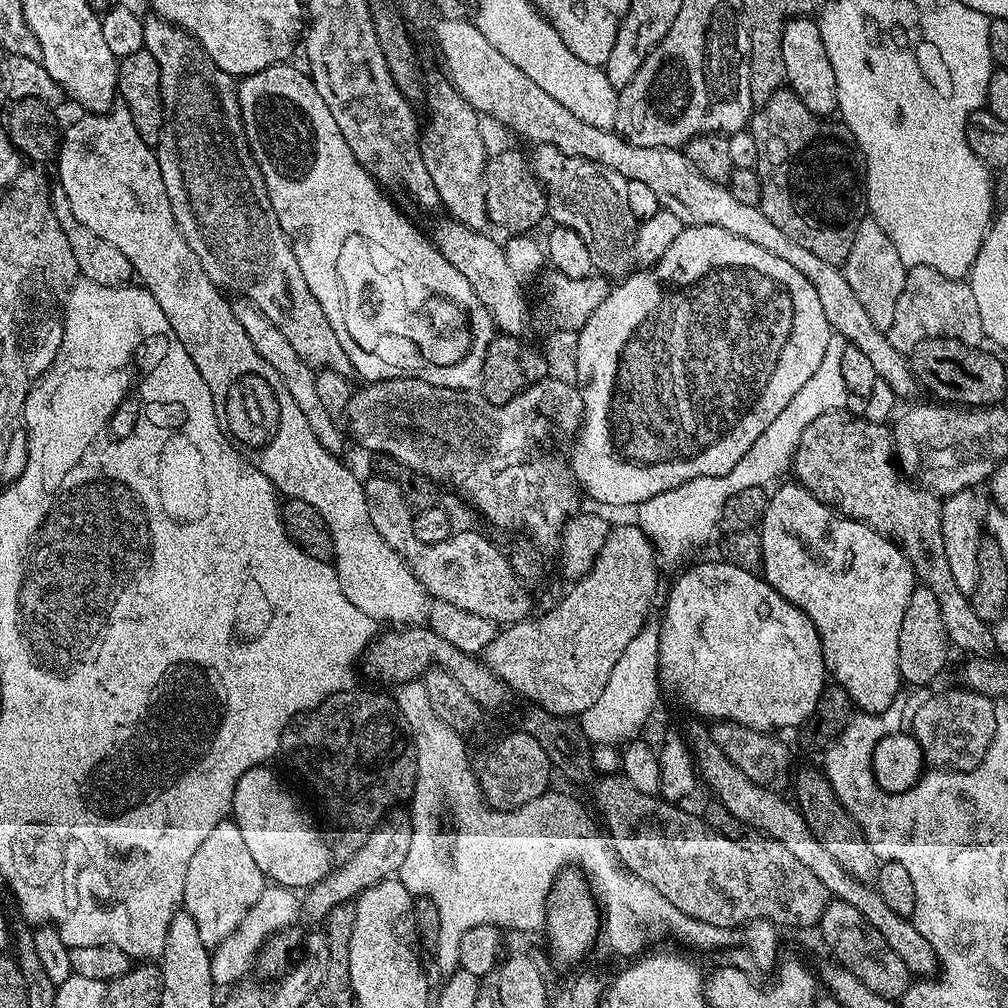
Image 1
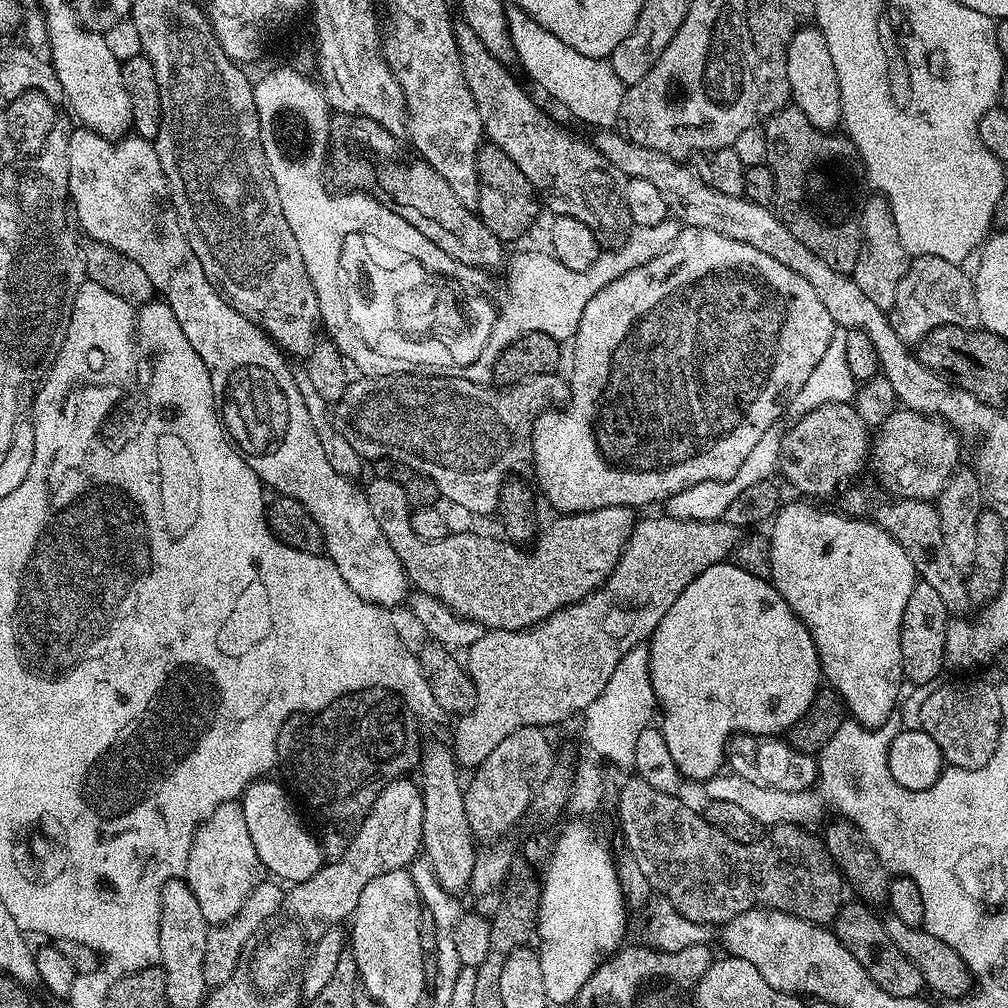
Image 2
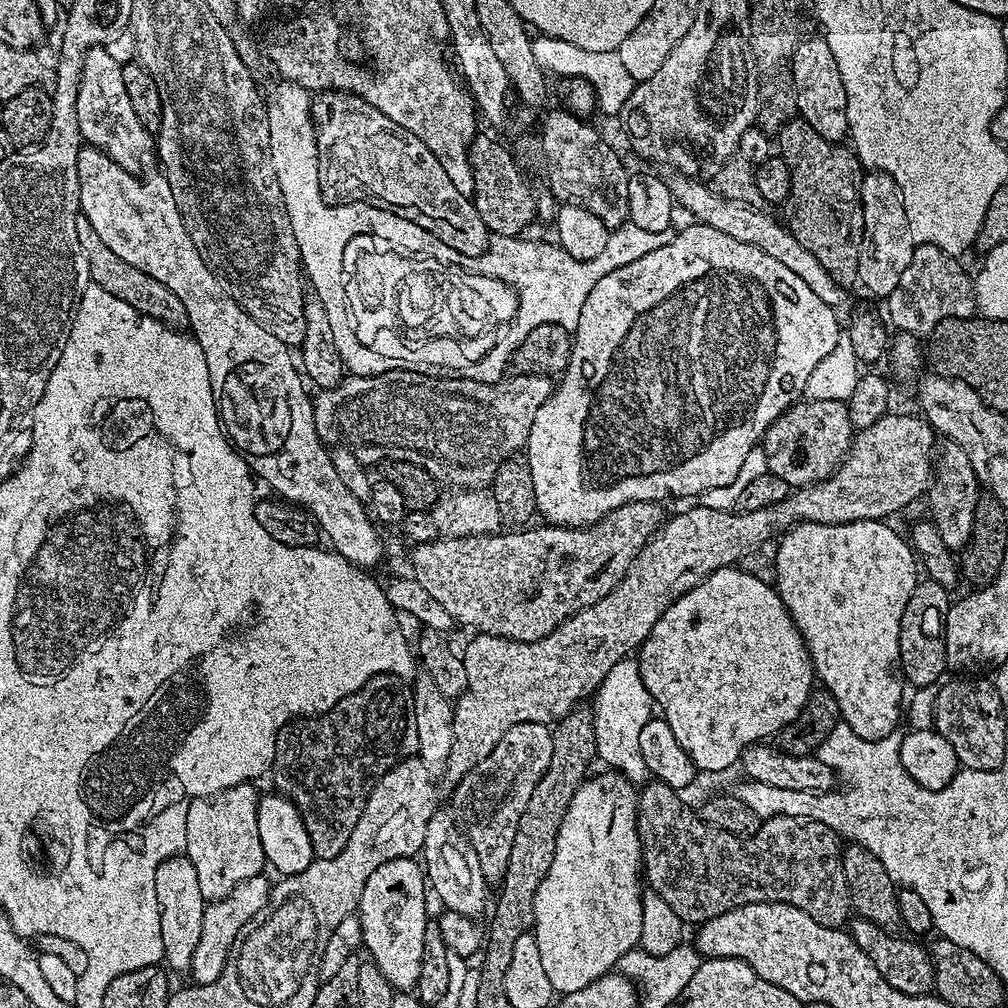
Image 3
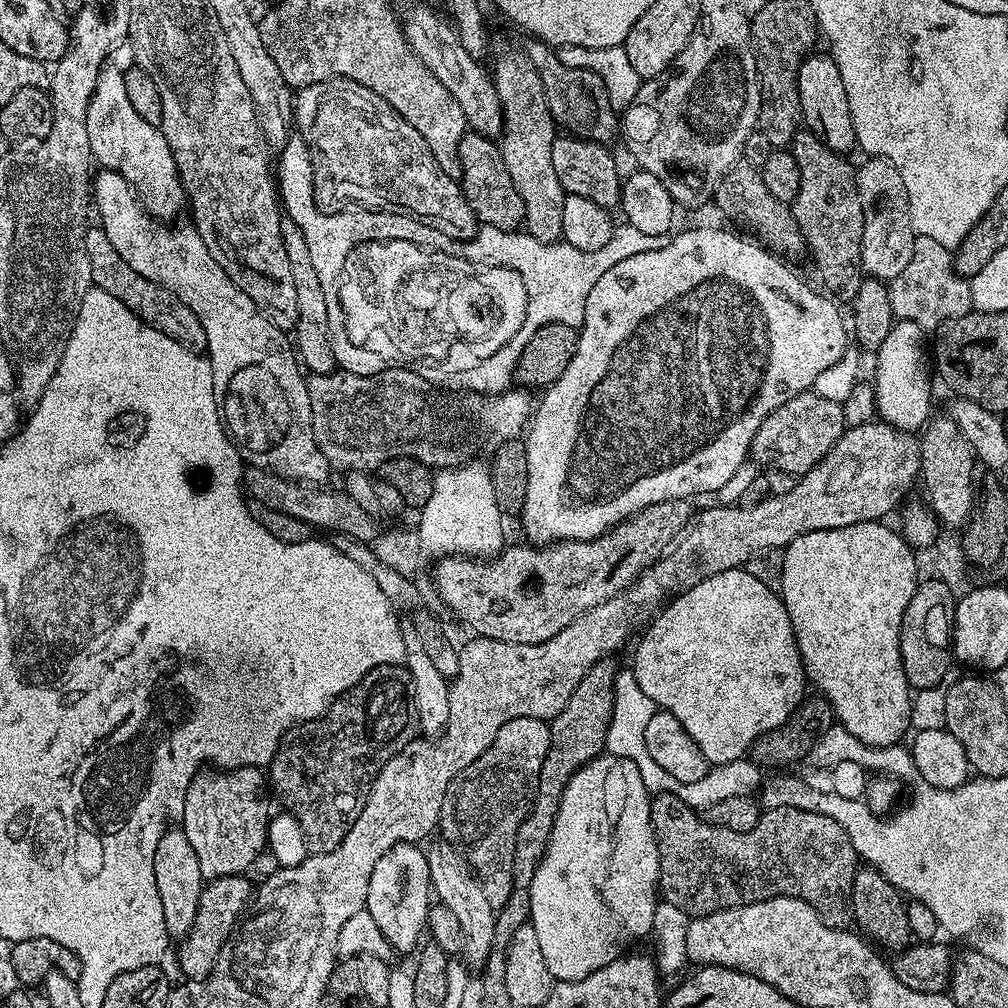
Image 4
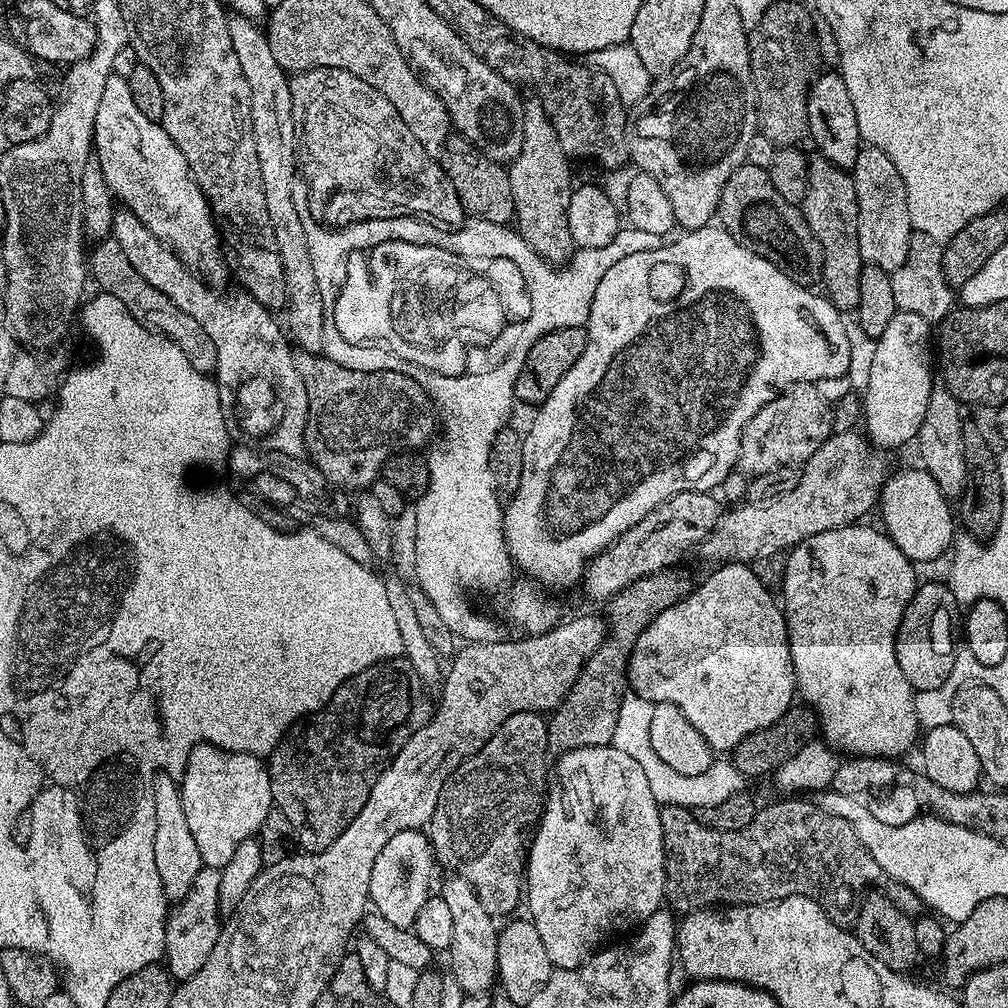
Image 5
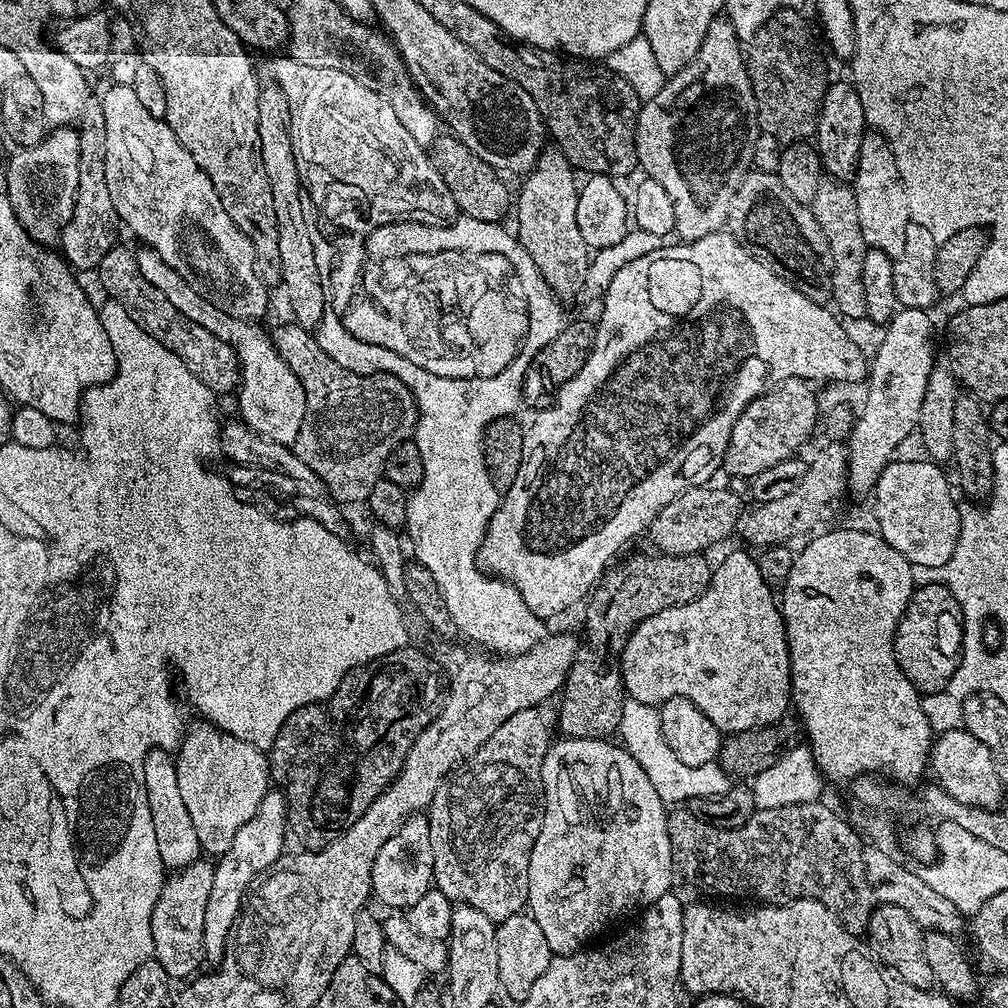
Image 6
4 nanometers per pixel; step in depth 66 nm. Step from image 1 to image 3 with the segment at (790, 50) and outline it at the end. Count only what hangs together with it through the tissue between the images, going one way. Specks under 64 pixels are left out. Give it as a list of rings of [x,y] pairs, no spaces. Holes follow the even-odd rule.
[[[812,34],[801,39],[798,50],[792,55],[792,73],[796,87],[796,110],[799,119],[805,120],[822,138],[843,141],[848,136],[846,118],[846,86],[842,86],[842,74],[838,74],[838,62],[824,41],[823,35]]]

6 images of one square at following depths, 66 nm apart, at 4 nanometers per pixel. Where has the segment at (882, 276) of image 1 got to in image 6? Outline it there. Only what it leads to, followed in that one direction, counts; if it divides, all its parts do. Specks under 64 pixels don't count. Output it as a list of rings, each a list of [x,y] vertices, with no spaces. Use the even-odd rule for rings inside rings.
[[[875,130],[865,131],[862,138],[862,150],[858,154],[854,191],[858,202],[858,222],[862,226],[864,243],[869,248],[882,250],[882,254],[893,258],[902,254],[902,246],[906,243],[906,226],[910,223],[906,190],[904,189],[904,183],[900,181],[898,162],[894,162],[894,154],[890,150],[888,141]]]

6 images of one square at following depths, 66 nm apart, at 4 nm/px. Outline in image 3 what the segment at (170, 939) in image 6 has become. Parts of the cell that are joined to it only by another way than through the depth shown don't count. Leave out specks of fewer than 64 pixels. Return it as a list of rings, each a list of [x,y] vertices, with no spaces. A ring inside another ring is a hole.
[[[261,874],[242,882],[232,893],[221,900],[211,901],[202,914],[202,935],[198,938],[198,947],[190,969],[192,984],[209,984],[222,974],[228,961],[228,955],[236,947],[242,933],[263,913],[268,904],[270,880]]]

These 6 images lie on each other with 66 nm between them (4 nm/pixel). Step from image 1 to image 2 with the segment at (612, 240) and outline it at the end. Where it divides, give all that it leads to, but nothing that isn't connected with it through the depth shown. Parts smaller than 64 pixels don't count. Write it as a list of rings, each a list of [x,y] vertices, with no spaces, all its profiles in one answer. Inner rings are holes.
[[[455,25],[456,45],[460,51],[462,70],[474,102],[478,102],[478,114],[484,123],[485,137],[501,150],[526,174],[543,203],[552,211],[553,217],[569,216],[586,222],[597,237],[617,236],[623,238],[633,227],[630,210],[626,206],[628,177],[603,156],[594,143],[583,144],[555,128],[528,101],[528,96],[508,77],[503,63],[497,60],[478,38],[470,25]],[[548,203],[548,204],[547,204]]]

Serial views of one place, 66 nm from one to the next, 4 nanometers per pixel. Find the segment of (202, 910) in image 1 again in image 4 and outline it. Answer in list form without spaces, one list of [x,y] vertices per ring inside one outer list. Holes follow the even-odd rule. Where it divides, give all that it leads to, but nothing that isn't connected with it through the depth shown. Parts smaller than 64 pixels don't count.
[[[230,768],[227,770],[204,770],[192,779],[192,785],[186,790],[184,795],[184,806],[182,809],[182,827],[186,838],[190,838],[190,846],[194,846],[194,854],[198,858],[198,870],[202,870],[205,881],[217,880],[223,876],[238,876],[247,873],[248,867],[260,856],[260,851],[265,851],[268,842],[268,821],[270,811],[268,812],[268,796],[270,800],[270,784],[266,779],[265,773],[259,768]]]

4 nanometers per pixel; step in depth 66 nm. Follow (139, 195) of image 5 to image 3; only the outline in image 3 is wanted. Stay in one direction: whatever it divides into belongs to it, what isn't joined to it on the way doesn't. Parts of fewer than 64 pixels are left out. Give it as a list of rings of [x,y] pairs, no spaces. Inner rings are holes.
[[[101,46],[98,48],[91,48],[84,55],[84,69],[80,71],[80,85],[78,86],[78,94],[76,95],[78,102],[78,130],[80,131],[80,139],[85,145],[102,150],[114,162],[118,162],[120,166],[125,168],[127,172],[133,174],[139,173],[140,167],[147,162],[148,159],[153,159],[154,156],[154,136],[153,133],[146,130],[146,126],[142,126],[142,122],[138,122],[138,114],[134,114],[134,106],[130,106],[130,98],[126,94],[126,82],[122,82],[122,65],[114,62],[114,58],[110,58],[107,47]]]

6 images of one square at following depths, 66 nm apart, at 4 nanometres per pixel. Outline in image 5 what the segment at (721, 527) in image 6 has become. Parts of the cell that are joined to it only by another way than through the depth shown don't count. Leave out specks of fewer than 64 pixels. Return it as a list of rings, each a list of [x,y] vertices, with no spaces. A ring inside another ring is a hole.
[[[683,492],[662,502],[642,522],[630,526],[603,552],[592,557],[583,577],[582,588],[592,600],[607,602],[641,576],[671,569],[683,552],[695,549],[720,521],[722,507],[712,492]]]

